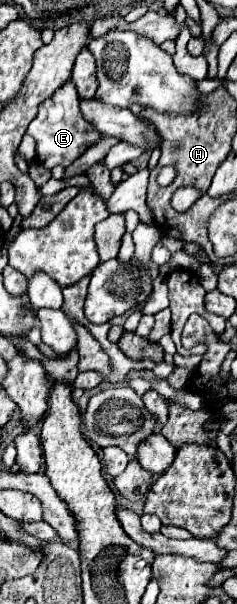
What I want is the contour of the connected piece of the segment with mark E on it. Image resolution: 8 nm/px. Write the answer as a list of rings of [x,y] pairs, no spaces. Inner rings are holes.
[[[65,82],[53,96],[41,102],[39,114],[31,120],[27,134],[35,138],[37,162],[49,170],[55,166],[73,164],[87,150],[87,146],[101,138],[101,134],[97,130],[89,130],[89,124],[83,120],[79,110],[79,94],[71,82]]]

